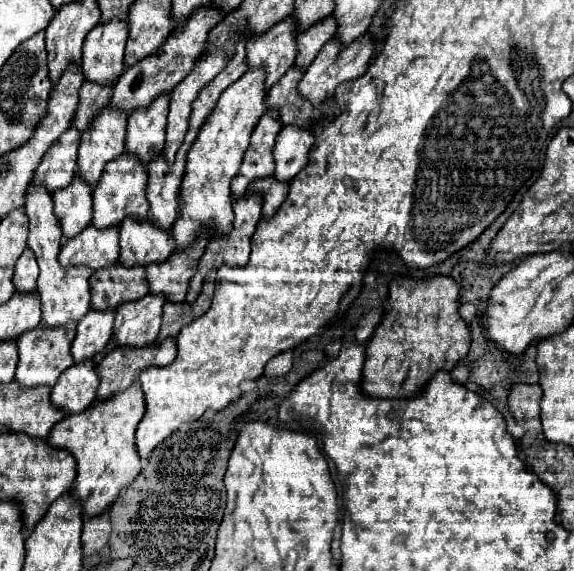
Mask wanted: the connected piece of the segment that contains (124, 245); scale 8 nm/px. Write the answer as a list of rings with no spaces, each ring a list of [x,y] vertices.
[[[123,220],[123,224],[119,226],[119,246],[121,252],[117,262],[125,268],[161,264],[171,254],[171,240],[167,240],[167,232],[159,232],[159,228],[155,228],[149,220],[145,220],[143,224],[135,224],[135,220]]]

